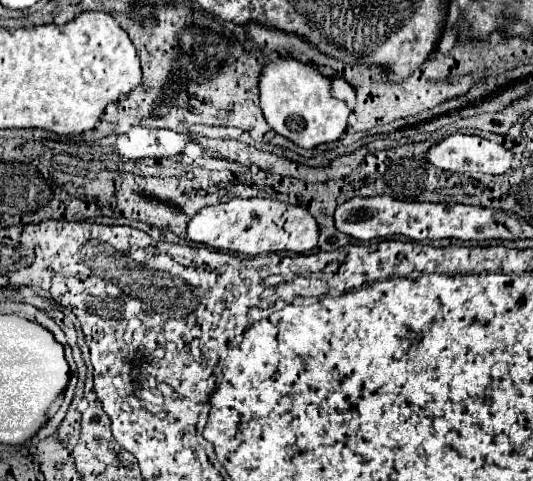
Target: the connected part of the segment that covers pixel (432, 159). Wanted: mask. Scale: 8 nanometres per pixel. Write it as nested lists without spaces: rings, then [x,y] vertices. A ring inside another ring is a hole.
[[[457,133],[457,135],[443,139],[441,143],[429,147],[429,151],[425,153],[425,159],[431,165],[451,173],[491,173],[491,175],[499,175],[499,173],[505,173],[507,167],[511,165],[511,151],[505,149],[503,145],[491,141],[491,139]]]

